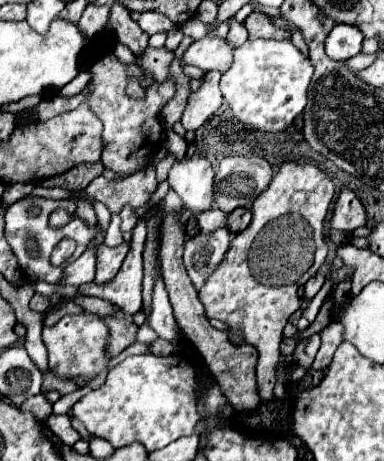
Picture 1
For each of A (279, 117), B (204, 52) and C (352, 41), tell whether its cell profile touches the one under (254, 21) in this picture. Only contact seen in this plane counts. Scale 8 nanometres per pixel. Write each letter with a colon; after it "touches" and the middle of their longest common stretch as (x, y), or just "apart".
A: touches (269, 38)
B: apart
C: apart

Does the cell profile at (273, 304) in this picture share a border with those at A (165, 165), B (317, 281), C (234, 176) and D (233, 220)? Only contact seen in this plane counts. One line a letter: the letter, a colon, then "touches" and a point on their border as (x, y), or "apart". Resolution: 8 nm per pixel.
A: apart
B: touches (310, 278)
C: touches (263, 191)
D: touches (247, 225)

